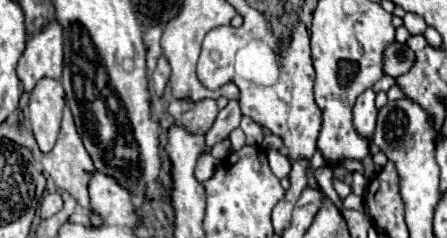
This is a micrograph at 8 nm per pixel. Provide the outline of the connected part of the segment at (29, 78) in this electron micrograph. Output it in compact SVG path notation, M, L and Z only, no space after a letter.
M50 21L40 33L26 39L26 49L18 61L18 79L22 81L18 123L26 119L24 109L30 103L32 89L44 77L62 77L62 31L56 21Z

